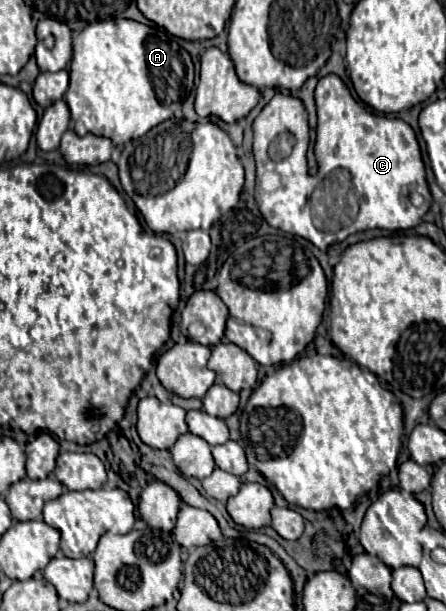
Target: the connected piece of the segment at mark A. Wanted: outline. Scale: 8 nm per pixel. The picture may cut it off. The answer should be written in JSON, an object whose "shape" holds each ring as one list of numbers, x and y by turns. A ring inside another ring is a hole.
{"shape":[[103,20,85,26,73,38,69,78,65,102,71,110,75,132,79,136,85,136,87,132,101,134,111,138,115,146,121,146,133,138,141,138,153,126,169,120,175,110,181,108,183,100,193,88,193,62,189,52,179,46,177,38,159,26,147,26,135,20]]}

